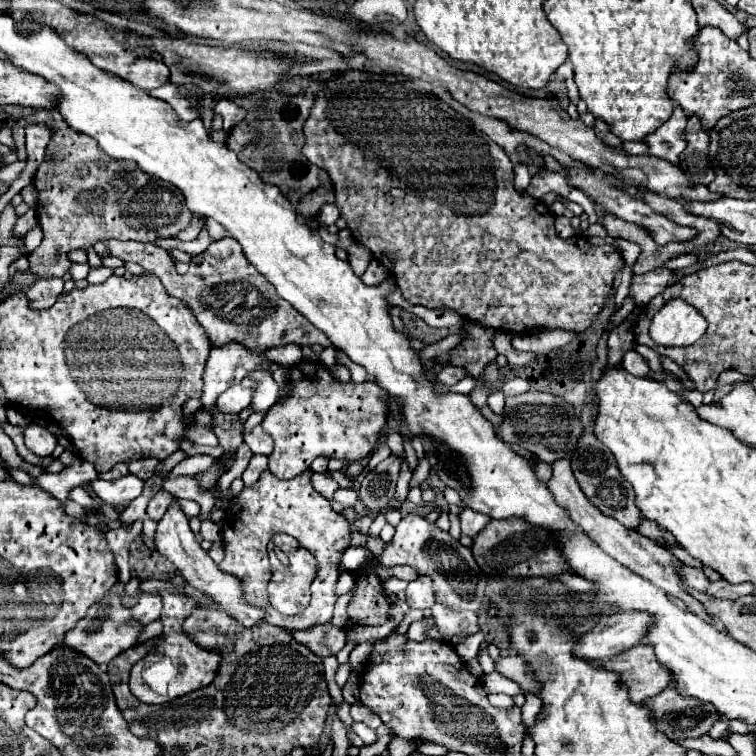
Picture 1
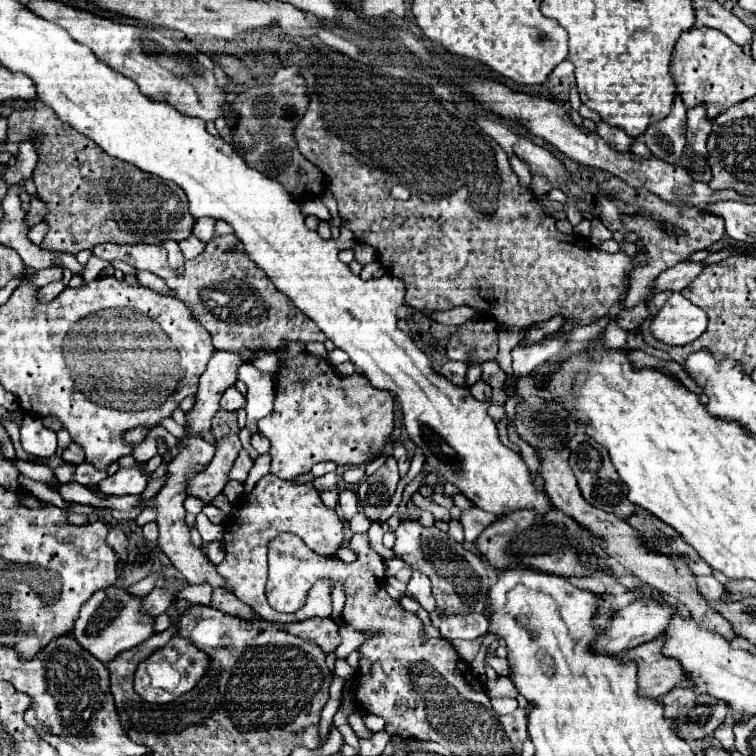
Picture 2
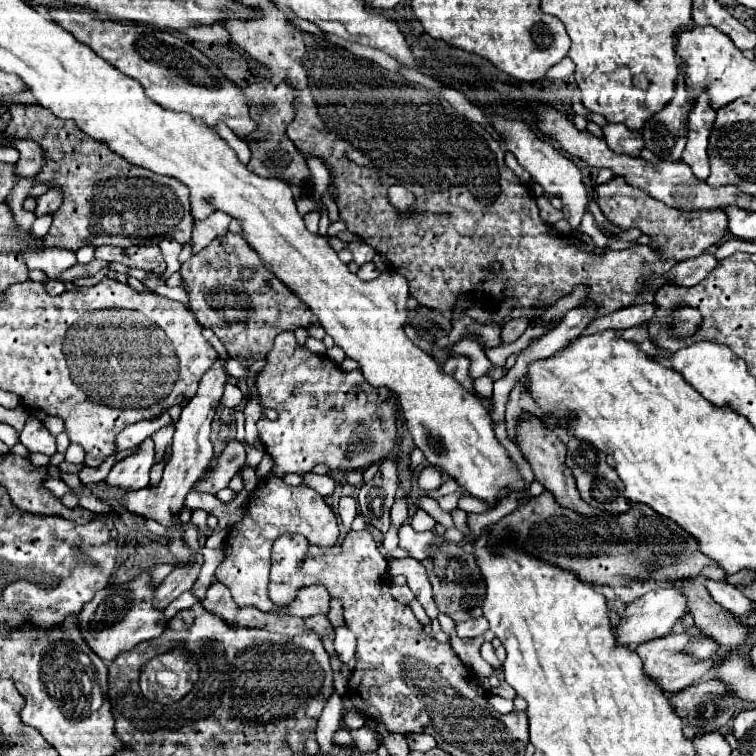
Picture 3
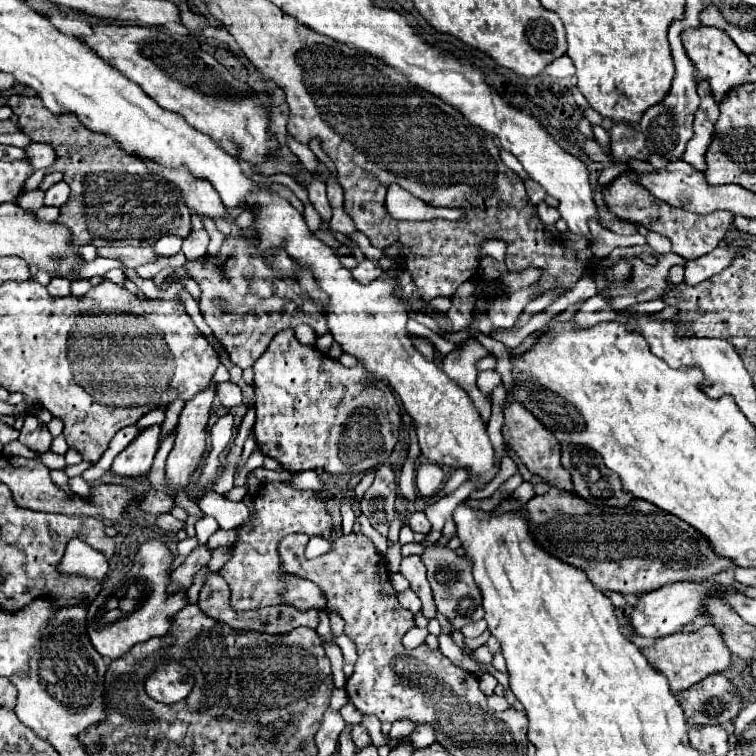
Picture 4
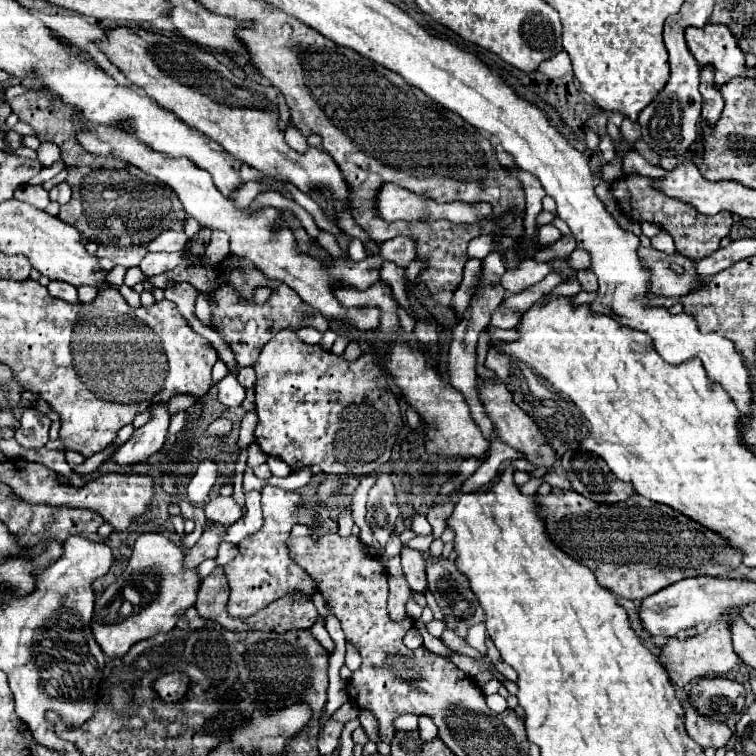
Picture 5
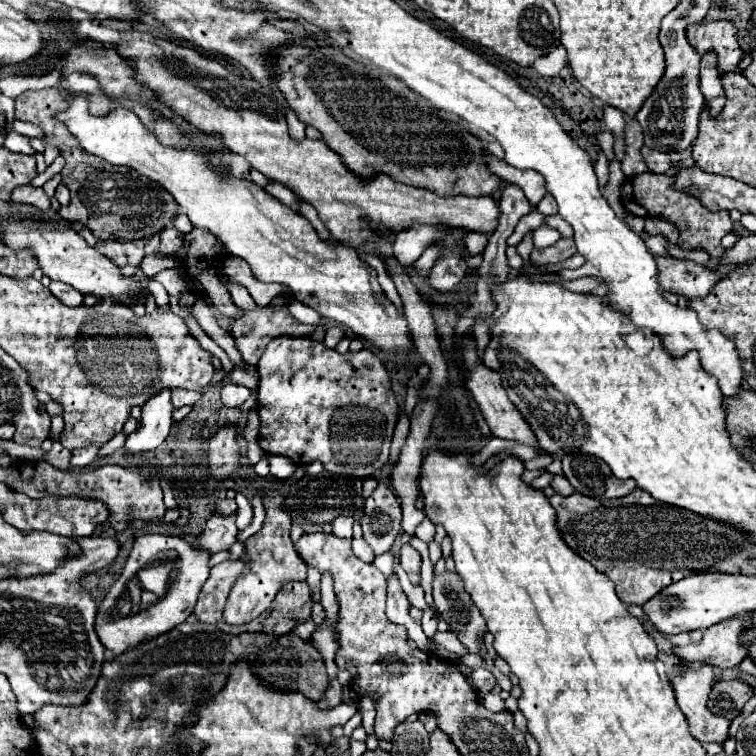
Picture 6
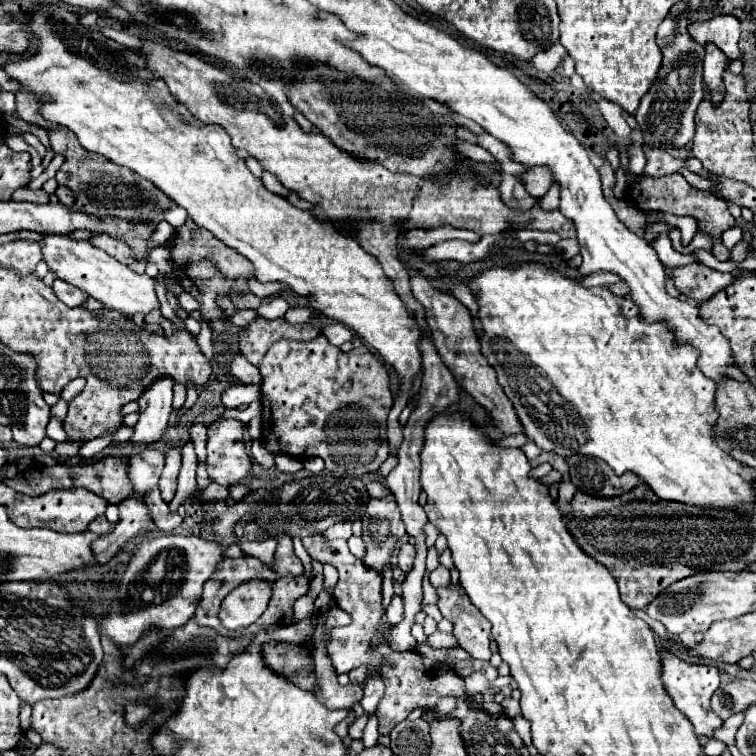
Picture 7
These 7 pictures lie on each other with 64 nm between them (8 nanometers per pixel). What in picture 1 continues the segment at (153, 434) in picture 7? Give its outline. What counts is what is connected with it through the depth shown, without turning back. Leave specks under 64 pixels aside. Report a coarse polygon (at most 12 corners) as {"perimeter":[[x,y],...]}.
{"perimeter":[[134,474],[92,482],[108,506],[130,504],[144,482]]}

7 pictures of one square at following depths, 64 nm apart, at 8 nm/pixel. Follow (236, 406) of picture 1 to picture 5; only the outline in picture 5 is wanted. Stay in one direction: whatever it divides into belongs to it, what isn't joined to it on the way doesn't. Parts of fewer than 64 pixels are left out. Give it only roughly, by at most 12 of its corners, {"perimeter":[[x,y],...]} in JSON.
{"perimeter":[[232,372],[216,384],[218,400],[228,408],[240,406],[246,390]]}

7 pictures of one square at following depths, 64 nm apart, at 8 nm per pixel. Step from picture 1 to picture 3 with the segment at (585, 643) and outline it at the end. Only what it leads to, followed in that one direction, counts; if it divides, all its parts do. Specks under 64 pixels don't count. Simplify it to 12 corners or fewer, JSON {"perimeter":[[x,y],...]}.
{"perimeter":[[674,584],[628,604],[620,644],[670,634],[688,614],[684,590]]}

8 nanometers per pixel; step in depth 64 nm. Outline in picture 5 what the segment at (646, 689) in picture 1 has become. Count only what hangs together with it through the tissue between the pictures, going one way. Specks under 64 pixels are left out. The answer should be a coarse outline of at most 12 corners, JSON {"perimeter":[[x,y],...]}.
{"perimeter":[[730,620],[668,642],[660,660],[678,686],[742,662]]}

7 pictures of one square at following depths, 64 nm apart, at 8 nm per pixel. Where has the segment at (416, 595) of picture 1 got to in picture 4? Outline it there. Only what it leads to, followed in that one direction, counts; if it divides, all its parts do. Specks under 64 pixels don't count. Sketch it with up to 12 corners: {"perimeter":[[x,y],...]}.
{"perimeter":[[402,558],[400,572],[422,600],[422,614],[436,616],[422,558]]}

